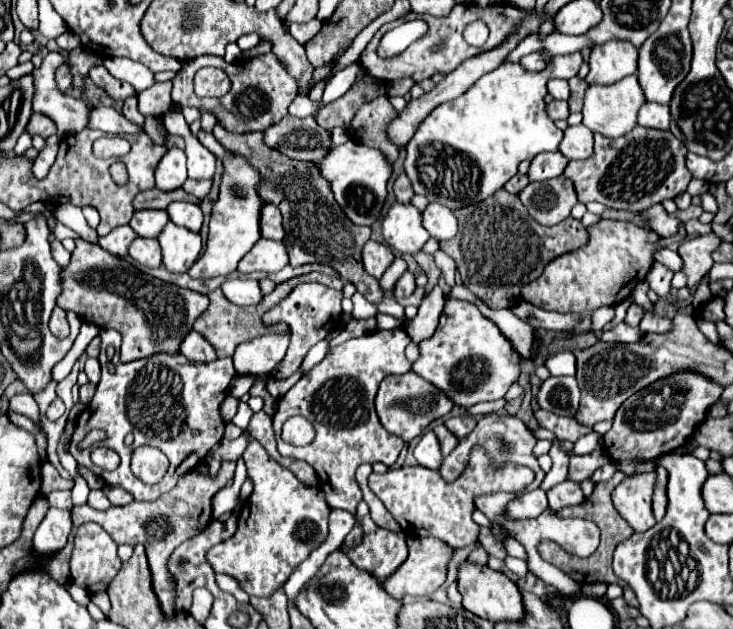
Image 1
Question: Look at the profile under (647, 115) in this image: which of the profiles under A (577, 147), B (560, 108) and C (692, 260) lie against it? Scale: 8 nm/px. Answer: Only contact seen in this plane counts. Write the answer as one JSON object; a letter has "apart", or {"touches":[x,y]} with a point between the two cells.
{"A":"apart","B":"apart","C":"apart"}

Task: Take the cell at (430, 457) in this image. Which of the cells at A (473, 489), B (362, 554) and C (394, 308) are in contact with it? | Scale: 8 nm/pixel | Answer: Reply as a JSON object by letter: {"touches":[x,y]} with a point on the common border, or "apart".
{"A":{"touches":[426,467]},"B":"apart","C":"apart"}

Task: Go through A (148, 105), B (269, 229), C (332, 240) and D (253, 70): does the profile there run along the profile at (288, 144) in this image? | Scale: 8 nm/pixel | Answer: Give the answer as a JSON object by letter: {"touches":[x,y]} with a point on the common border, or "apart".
{"A":"apart","B":"apart","C":{"touches":[283,153]},"D":{"touches":[275,123]}}

